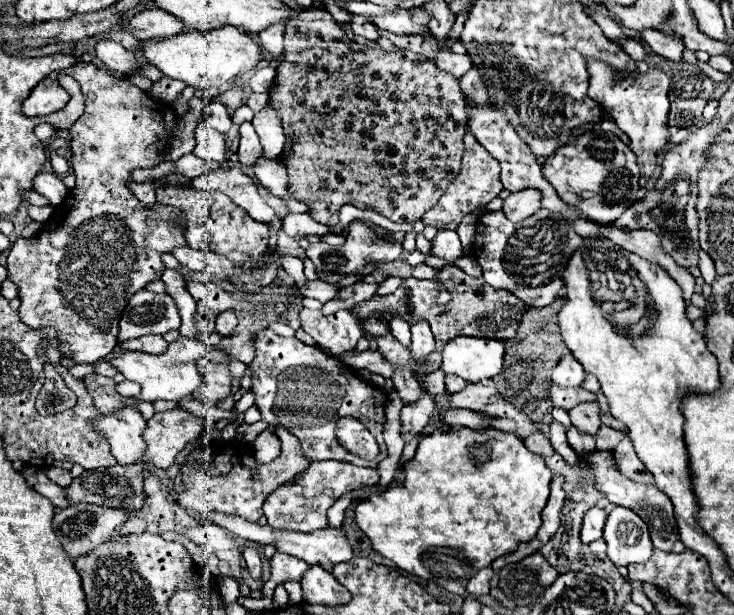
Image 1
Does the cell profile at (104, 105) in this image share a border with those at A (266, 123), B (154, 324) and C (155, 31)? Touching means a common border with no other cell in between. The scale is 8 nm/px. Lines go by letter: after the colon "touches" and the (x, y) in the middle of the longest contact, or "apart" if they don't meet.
A: apart
B: touches (123, 312)
C: apart

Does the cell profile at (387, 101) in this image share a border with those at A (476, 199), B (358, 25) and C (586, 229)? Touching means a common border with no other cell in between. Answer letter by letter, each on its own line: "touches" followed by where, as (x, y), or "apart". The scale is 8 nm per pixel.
A: touches (453, 178)
B: touches (365, 38)
C: apart

